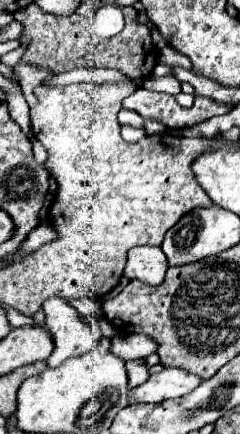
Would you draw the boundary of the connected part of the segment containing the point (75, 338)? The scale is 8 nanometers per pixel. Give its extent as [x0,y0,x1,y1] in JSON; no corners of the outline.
[42,297,100,367]

